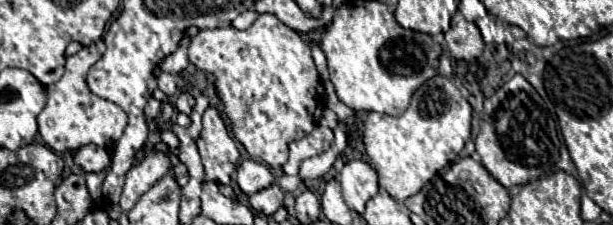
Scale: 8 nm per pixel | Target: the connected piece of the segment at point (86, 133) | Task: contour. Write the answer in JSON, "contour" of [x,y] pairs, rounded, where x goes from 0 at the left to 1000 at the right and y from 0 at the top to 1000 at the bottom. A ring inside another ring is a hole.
{"contour":[[[166,178],[134,209],[124,244],[114,244],[108,262],[108,316],[98,360],[75,387],[78,458],[72,493],[62,511],[62,591],[69,627],[85,653],[91,680],[101,671],[124,671],[144,636],[153,636],[170,662],[186,662],[189,627],[199,609],[202,564],[209,547],[209,511],[186,467],[183,449],[163,440],[153,413],[147,413],[140,378],[140,324],[144,307],[163,262],[173,204]]]}

